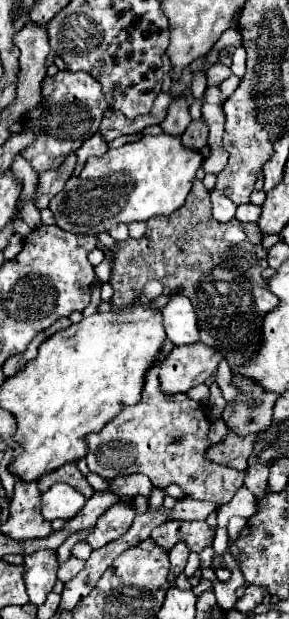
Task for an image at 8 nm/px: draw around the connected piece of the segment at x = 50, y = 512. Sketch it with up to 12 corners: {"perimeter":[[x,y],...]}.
{"perimeter":[[53,484],[41,494],[47,520],[71,520],[85,496],[69,484]]}

